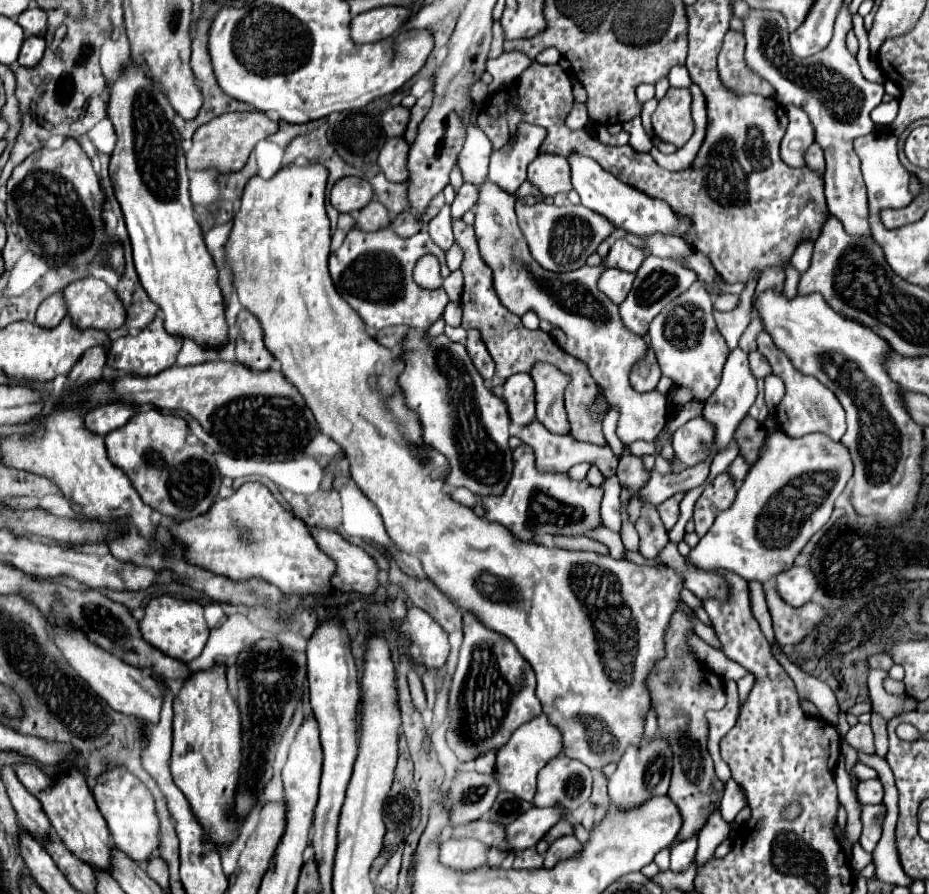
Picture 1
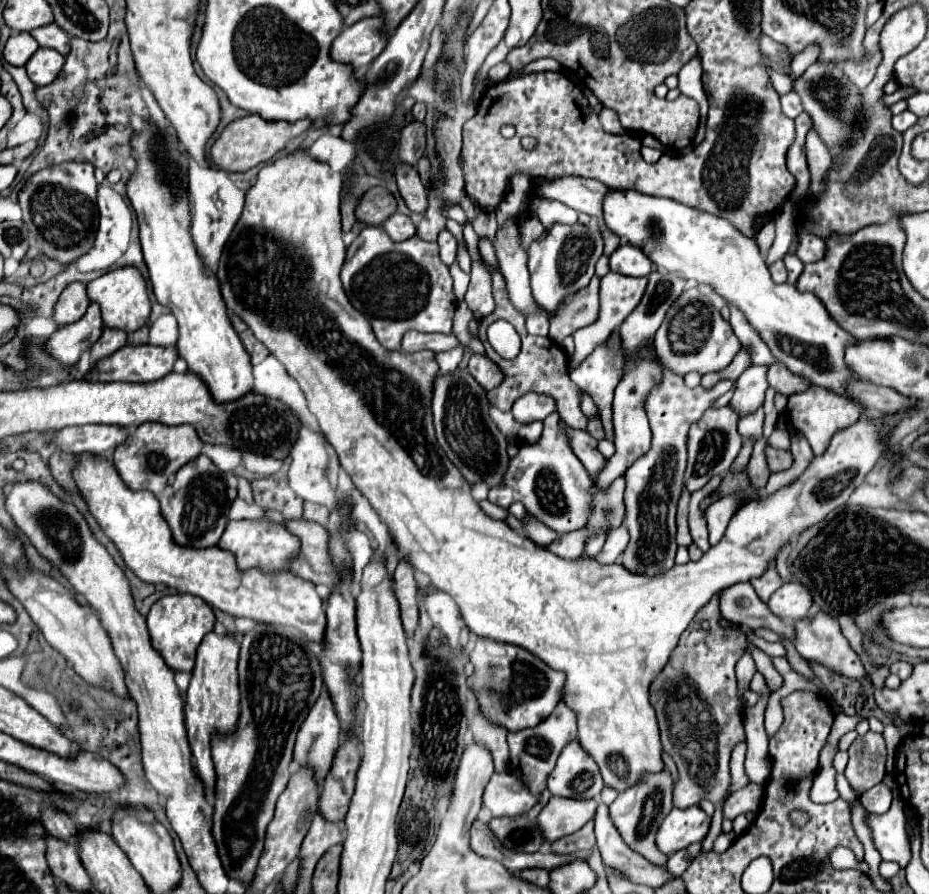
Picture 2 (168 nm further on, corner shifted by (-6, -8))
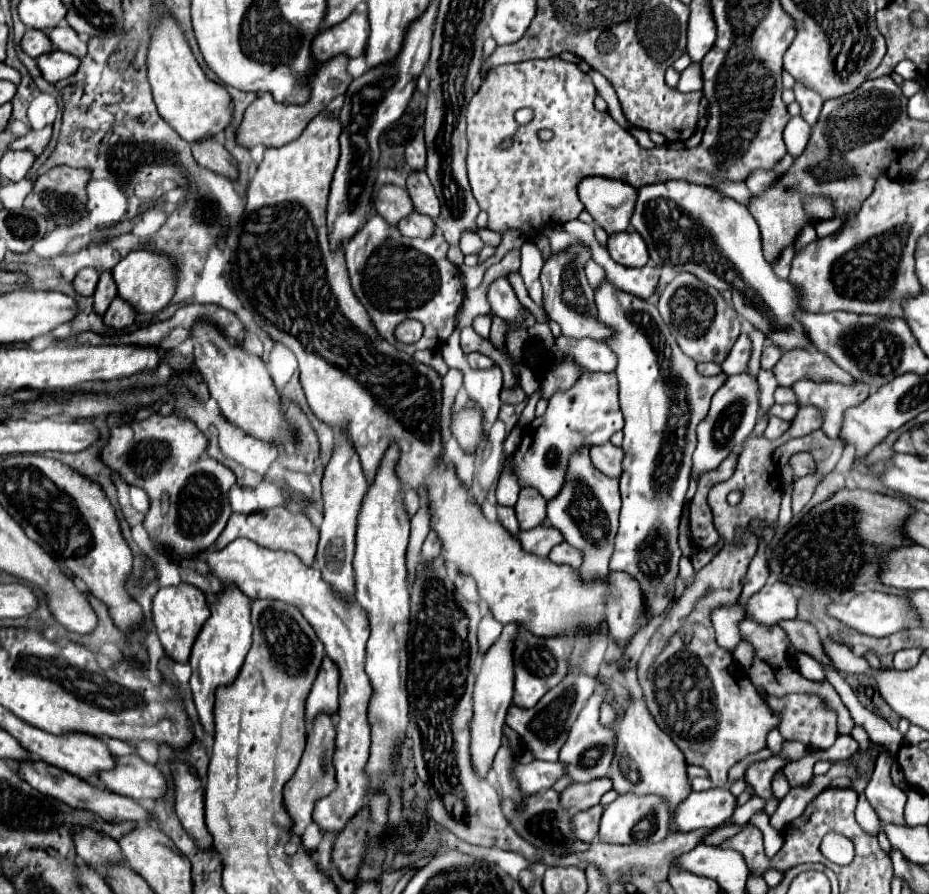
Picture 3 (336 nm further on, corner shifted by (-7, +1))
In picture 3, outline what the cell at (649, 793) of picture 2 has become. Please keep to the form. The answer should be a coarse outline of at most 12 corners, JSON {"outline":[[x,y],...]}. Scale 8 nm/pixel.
{"outline":[[618,795],[602,815],[604,843],[656,843],[670,831],[660,797]]}

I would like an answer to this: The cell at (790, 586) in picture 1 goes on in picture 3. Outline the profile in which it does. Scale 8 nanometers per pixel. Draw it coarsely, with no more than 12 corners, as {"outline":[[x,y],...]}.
{"outline":[[766,583],[746,603],[746,617],[776,625],[796,617],[788,585]]}

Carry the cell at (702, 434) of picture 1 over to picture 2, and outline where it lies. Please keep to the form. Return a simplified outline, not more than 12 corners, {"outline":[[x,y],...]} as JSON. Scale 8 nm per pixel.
{"outline":[[707,410],[689,430],[685,486],[725,476],[741,450],[737,414]]}

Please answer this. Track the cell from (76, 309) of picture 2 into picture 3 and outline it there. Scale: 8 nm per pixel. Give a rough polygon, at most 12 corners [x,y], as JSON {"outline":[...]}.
{"outline":[[94,267],[82,269],[74,287],[80,295],[92,295],[98,283]]}

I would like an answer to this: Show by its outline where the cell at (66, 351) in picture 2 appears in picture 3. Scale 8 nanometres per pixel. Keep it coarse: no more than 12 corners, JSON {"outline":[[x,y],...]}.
{"outline":[[112,271],[100,275],[94,307],[104,315],[110,301],[118,295]]}

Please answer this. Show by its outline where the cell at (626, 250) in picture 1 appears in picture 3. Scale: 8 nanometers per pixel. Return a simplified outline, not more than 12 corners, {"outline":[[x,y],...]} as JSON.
{"outline":[[636,231],[612,233],[608,251],[624,267],[644,267],[648,249]]}

